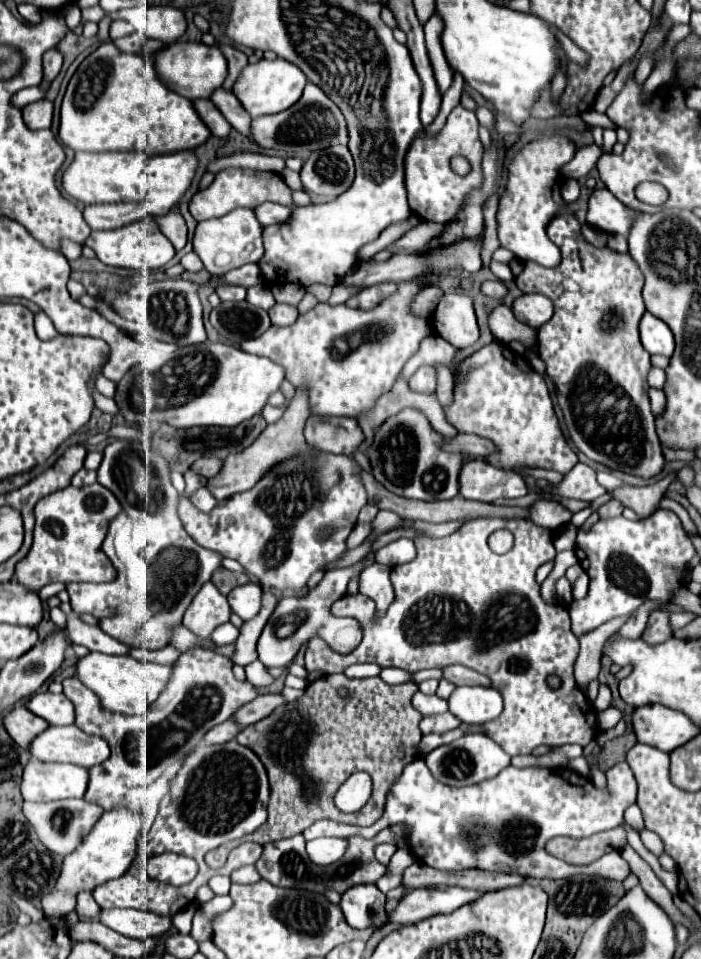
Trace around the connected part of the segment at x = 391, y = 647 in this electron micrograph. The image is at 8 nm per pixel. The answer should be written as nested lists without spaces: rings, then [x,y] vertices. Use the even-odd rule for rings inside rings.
[[[473,519],[473,521],[463,523],[455,533],[451,533],[451,535],[447,535],[447,537],[443,537],[443,539],[415,537],[413,543],[415,543],[415,547],[417,547],[417,557],[415,557],[415,561],[405,563],[405,565],[395,565],[395,567],[391,569],[391,581],[393,581],[393,589],[395,589],[395,599],[393,599],[393,603],[389,605],[387,615],[385,615],[383,619],[379,619],[379,621],[373,621],[373,617],[375,617],[375,603],[373,603],[369,597],[365,597],[365,595],[361,595],[361,593],[357,593],[357,595],[343,595],[337,603],[333,603],[331,613],[337,615],[337,617],[355,617],[355,619],[359,621],[359,625],[363,627],[363,641],[361,641],[351,653],[347,653],[347,655],[335,653],[335,651],[329,649],[323,641],[317,641],[317,639],[309,641],[307,651],[305,651],[305,669],[307,669],[307,673],[313,673],[313,671],[319,671],[319,673],[323,673],[323,675],[329,675],[329,673],[343,673],[349,665],[355,665],[355,663],[377,663],[377,665],[381,665],[381,667],[399,667],[399,669],[405,669],[405,671],[411,671],[411,673],[421,671],[421,669],[431,669],[431,667],[465,665],[465,667],[469,667],[469,669],[475,669],[475,671],[487,675],[487,677],[493,681],[493,687],[495,687],[495,689],[503,695],[503,699],[505,699],[505,709],[503,709],[503,713],[501,713],[497,719],[485,723],[485,727],[483,727],[483,729],[485,729],[485,735],[491,735],[491,739],[493,739],[505,753],[509,753],[509,755],[525,755],[525,753],[531,753],[531,751],[533,751],[535,747],[539,747],[539,745],[547,745],[547,747],[559,747],[559,745],[567,745],[567,743],[577,743],[577,745],[581,745],[581,747],[589,745],[589,743],[595,739],[595,733],[597,733],[597,715],[595,715],[593,703],[585,697],[585,693],[577,687],[577,683],[575,683],[575,679],[573,679],[573,665],[575,665],[575,659],[577,659],[577,655],[579,655],[579,639],[577,639],[577,637],[573,635],[573,631],[571,631],[567,607],[565,607],[563,603],[547,603],[547,601],[543,601],[543,597],[541,597],[541,587],[539,587],[539,583],[535,581],[535,571],[537,571],[537,567],[543,565],[543,563],[547,563],[549,559],[555,559],[555,553],[557,553],[557,551],[555,551],[555,547],[553,547],[553,531],[547,529],[547,527],[541,527],[541,525],[533,523],[533,521],[529,521],[529,519],[517,519],[517,521]],[[503,525],[507,525],[509,531],[513,533],[515,545],[513,545],[513,549],[511,549],[509,553],[497,555],[497,553],[493,553],[493,551],[489,549],[487,537],[489,537],[493,531],[501,529]],[[549,675],[557,675],[557,677],[561,679],[561,687],[559,687],[559,689],[551,689],[551,687],[549,687],[549,683],[547,683],[547,677],[549,677]]]

